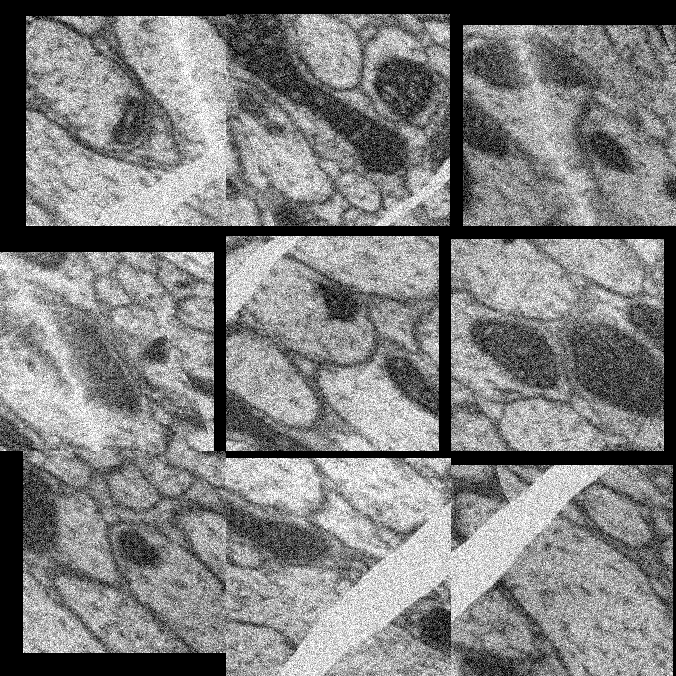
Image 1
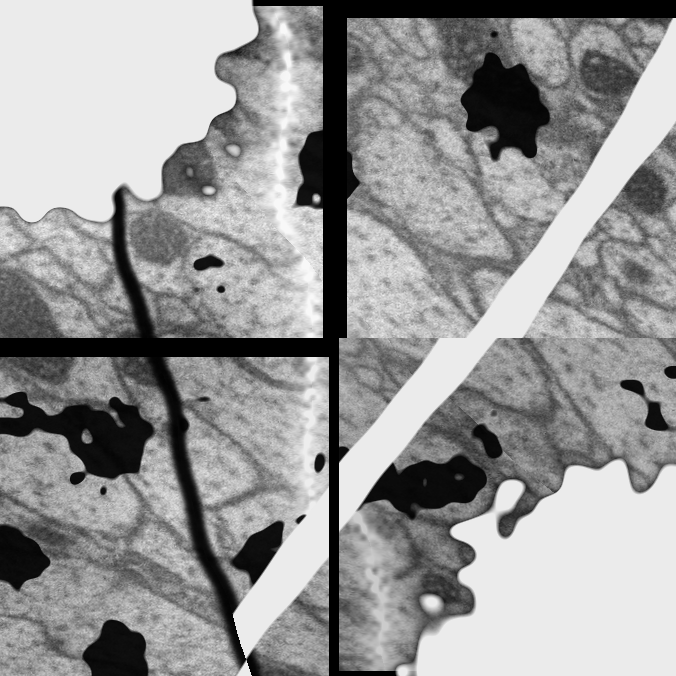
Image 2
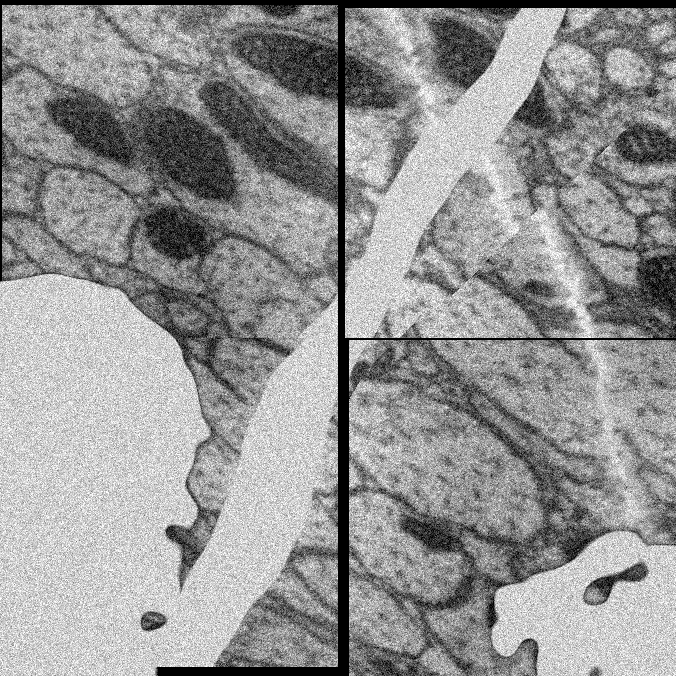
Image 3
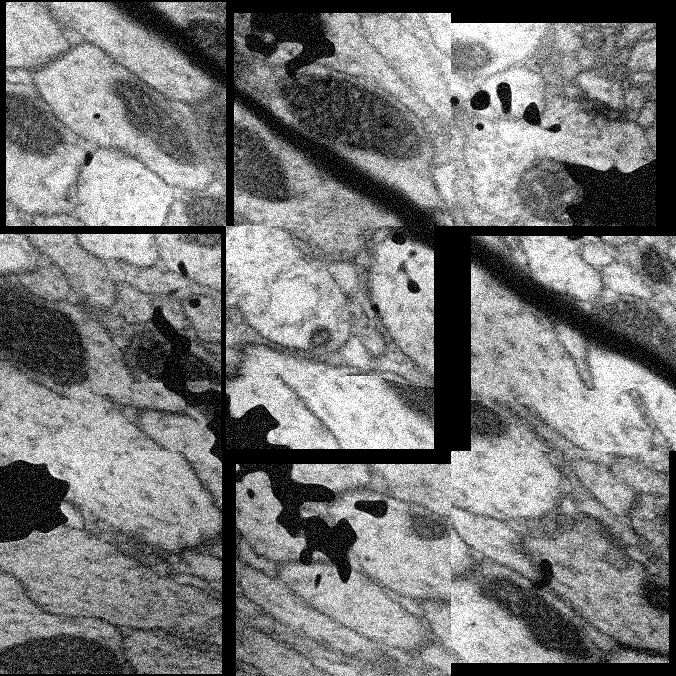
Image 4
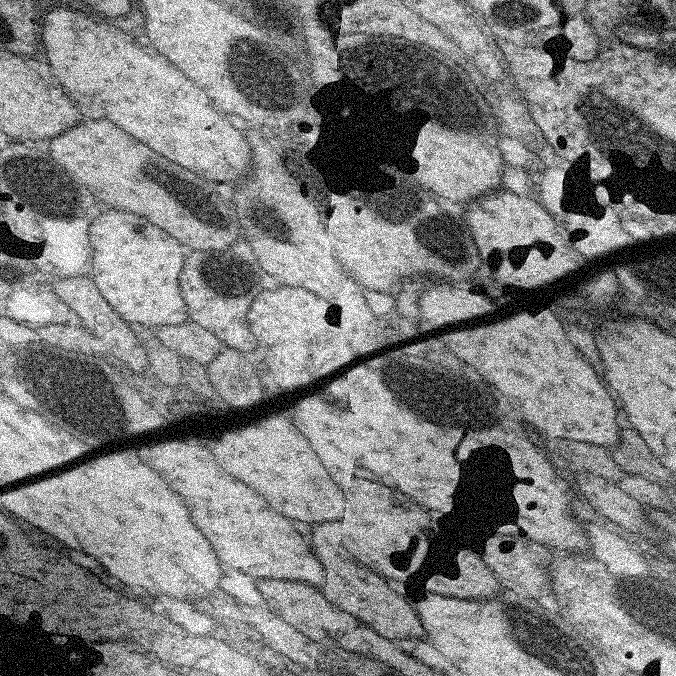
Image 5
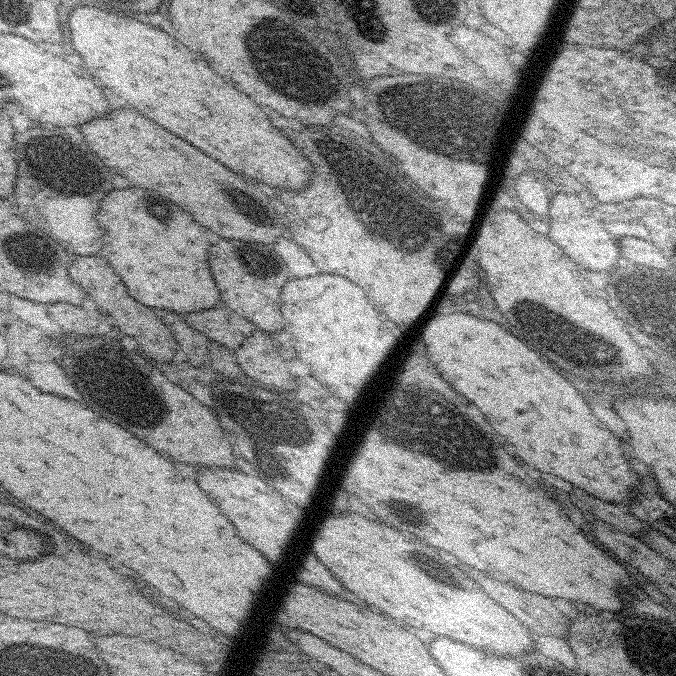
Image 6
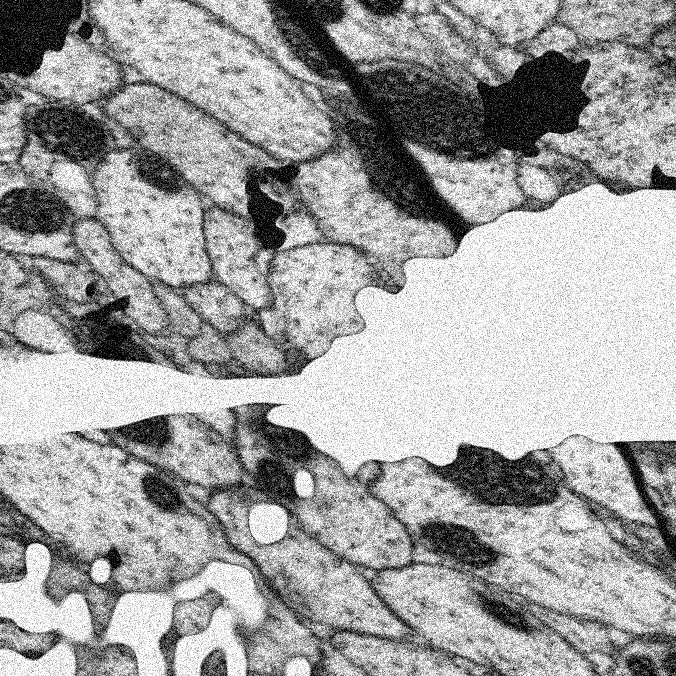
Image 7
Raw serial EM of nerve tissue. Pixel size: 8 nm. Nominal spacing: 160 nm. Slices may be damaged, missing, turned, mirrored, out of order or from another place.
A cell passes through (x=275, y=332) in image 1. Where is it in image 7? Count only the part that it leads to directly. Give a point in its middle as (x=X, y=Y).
(x=472, y=619)

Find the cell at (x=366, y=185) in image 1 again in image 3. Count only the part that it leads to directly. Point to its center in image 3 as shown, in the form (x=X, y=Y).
(x=665, y=234)

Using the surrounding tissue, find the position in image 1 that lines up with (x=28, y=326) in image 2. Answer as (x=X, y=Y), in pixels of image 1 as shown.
(x=52, y=534)

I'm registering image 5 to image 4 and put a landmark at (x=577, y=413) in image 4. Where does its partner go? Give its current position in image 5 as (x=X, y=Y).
(x=523, y=381)

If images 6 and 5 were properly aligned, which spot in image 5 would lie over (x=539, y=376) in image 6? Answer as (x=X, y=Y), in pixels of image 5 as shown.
(x=559, y=344)

